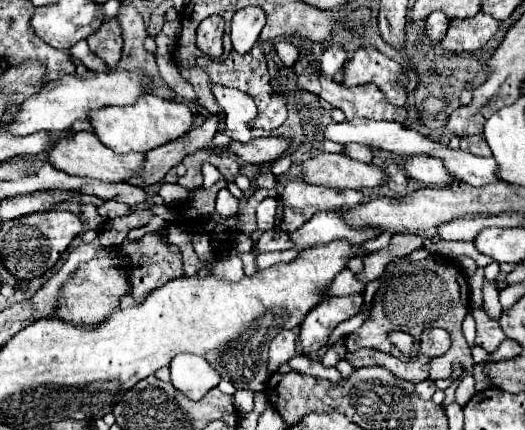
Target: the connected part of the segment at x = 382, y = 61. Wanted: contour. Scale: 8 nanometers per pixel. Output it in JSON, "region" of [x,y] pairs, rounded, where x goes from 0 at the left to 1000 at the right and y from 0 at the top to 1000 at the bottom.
{"region":[[[684,112],[672,135],[657,149],[653,195],[657,200],[688,200],[688,195],[718,195],[745,242],[771,242],[775,214],[756,191],[768,172],[760,144],[737,135],[733,126],[710,112]]]}

